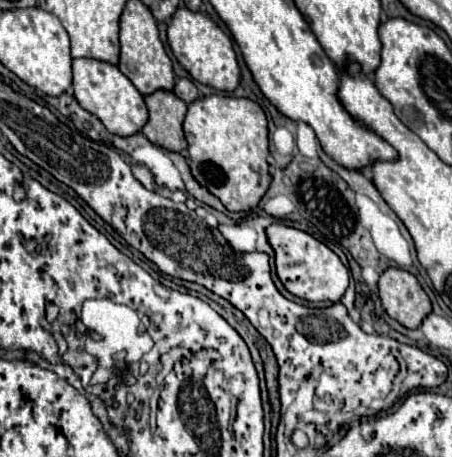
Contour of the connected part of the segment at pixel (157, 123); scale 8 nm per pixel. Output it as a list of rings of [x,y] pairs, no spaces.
[[[158,90],[144,96],[148,106],[148,122],[142,134],[156,146],[170,152],[186,154],[186,140],[182,134],[182,120],[186,116],[188,104],[176,98],[170,90]]]

